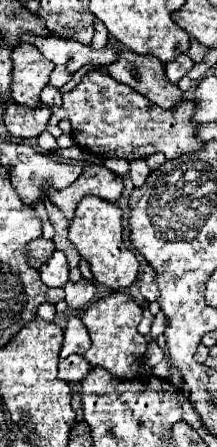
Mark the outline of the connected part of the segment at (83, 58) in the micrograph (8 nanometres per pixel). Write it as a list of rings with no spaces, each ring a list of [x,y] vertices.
[[[31,35],[31,39],[25,39],[25,43],[33,43],[55,65],[65,65],[71,75],[77,73],[85,65],[107,67],[113,63],[113,59],[119,57],[119,51],[113,45],[111,47],[105,45],[103,49],[93,49],[71,39],[59,41],[59,39],[35,37],[35,35]]]

